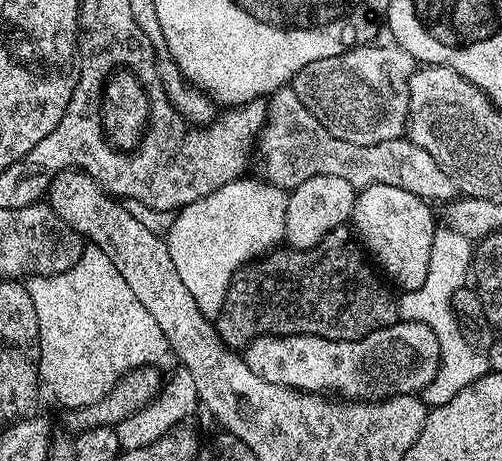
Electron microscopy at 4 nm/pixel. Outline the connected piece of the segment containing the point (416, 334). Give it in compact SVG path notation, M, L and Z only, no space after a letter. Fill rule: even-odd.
M397 320L392 326L368 333L358 340L332 341L334 364L342 364L338 384L322 386L322 394L353 401L383 401L394 395L421 393L440 367L441 350L437 337L426 324Z

